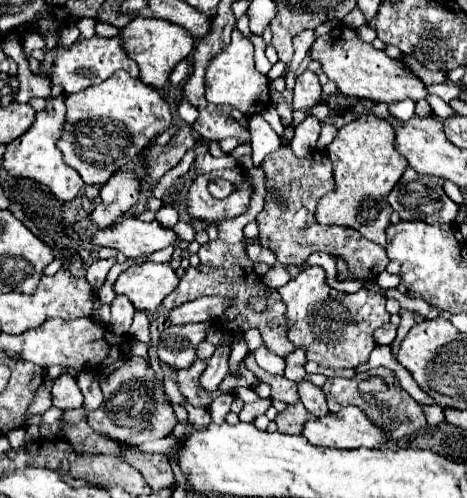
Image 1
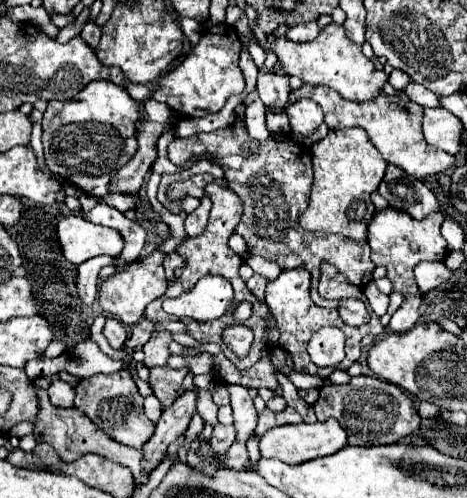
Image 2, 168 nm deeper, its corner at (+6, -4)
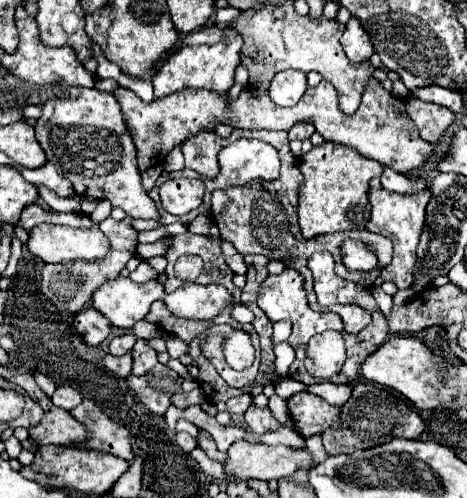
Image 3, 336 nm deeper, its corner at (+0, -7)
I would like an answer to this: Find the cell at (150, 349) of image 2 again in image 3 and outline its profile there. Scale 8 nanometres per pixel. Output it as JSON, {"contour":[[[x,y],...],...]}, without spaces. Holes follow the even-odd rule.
{"contour":[[[138,340],[134,344],[134,366],[132,366],[132,374],[142,376],[142,374],[150,372],[156,364],[158,364],[158,352],[148,346],[148,340]]]}

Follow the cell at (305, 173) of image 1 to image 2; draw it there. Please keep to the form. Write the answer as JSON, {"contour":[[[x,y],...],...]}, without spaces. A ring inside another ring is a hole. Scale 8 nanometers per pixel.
{"contour":[[[228,125],[224,129],[212,131],[212,133],[196,133],[188,139],[180,139],[174,137],[170,147],[168,147],[168,157],[170,161],[176,165],[176,161],[188,161],[190,157],[196,155],[210,155],[212,163],[220,165],[224,169],[224,181],[226,187],[232,189],[240,201],[244,201],[244,211],[242,211],[242,219],[236,227],[236,233],[244,237],[246,241],[246,251],[250,255],[260,255],[264,259],[270,259],[274,263],[278,263],[282,269],[294,269],[294,267],[304,267],[312,281],[310,281],[310,295],[314,299],[314,303],[323,308],[336,308],[342,321],[346,325],[364,325],[370,321],[370,313],[366,309],[366,305],[358,299],[342,299],[324,300],[320,299],[320,295],[316,293],[316,279],[320,273],[320,261],[330,261],[338,267],[340,273],[344,273],[348,277],[348,281],[352,285],[368,285],[372,281],[372,271],[374,271],[374,263],[370,261],[370,245],[366,241],[352,241],[350,237],[344,235],[328,235],[328,233],[316,233],[316,231],[306,231],[298,225],[298,217],[300,213],[306,209],[308,205],[308,197],[310,197],[310,189],[312,189],[312,161],[310,161],[310,153],[304,145],[296,143],[288,133],[270,133],[270,137],[266,141],[256,141],[248,135],[248,131],[244,127],[236,127],[236,125]]]}

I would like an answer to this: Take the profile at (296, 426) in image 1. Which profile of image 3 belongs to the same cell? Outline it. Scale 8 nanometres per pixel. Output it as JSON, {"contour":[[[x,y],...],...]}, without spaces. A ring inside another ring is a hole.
{"contour":[[[254,404],[246,410],[244,418],[246,418],[246,424],[250,426],[250,430],[252,430],[254,434],[258,434],[258,436],[266,434],[268,430],[278,430],[278,428],[282,428],[282,426],[288,426],[290,430],[296,430],[292,418],[290,418],[286,424],[280,424],[280,422],[272,416],[270,408],[258,408],[258,406],[254,406]]]}

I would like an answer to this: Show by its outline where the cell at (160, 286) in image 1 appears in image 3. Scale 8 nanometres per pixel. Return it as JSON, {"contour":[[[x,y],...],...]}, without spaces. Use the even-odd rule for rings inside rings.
{"contour":[[[118,276],[94,292],[92,306],[102,312],[116,328],[128,330],[148,314],[152,302],[164,300],[164,296],[164,286],[156,280],[138,284],[130,278]]]}

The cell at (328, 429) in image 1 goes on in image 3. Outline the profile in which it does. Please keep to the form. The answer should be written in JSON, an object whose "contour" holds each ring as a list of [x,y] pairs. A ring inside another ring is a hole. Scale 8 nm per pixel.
{"contour":[[[238,440],[230,446],[228,450],[228,460],[224,466],[226,472],[226,480],[230,478],[230,474],[234,474],[236,478],[242,480],[250,480],[250,478],[260,478],[260,480],[272,480],[272,478],[284,478],[284,476],[292,476],[298,470],[310,470],[314,466],[314,456],[312,452],[304,446],[304,448],[290,448],[290,446],[268,446],[268,444],[252,444],[246,440]]]}

